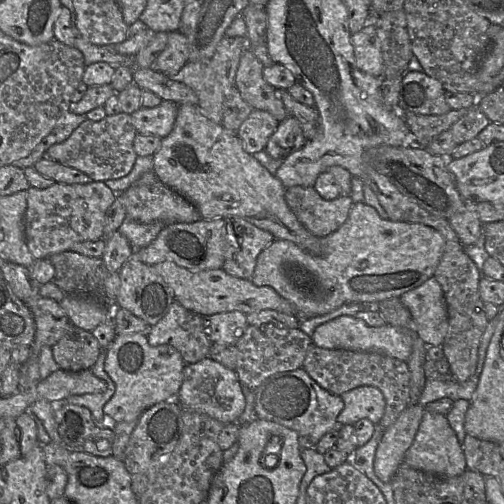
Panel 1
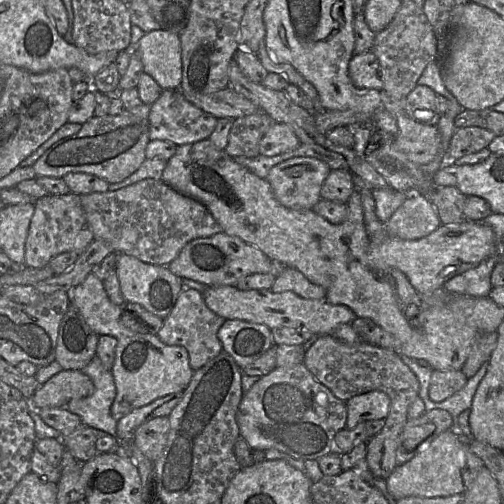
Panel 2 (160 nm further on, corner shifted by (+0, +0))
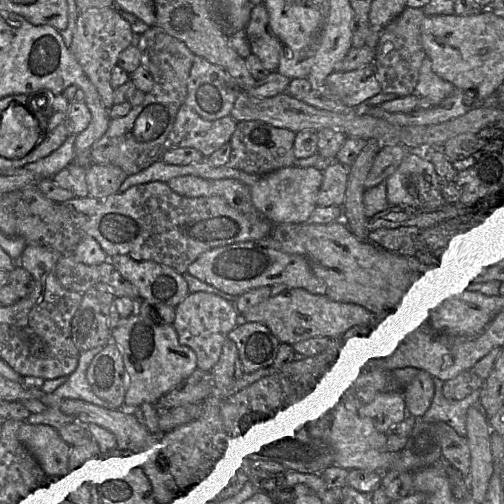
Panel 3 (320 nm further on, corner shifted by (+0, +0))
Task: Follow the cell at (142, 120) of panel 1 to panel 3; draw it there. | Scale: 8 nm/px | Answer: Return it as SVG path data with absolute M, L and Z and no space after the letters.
M185 103L177 113L167 139L167 149L194 148L207 158L230 142L237 123L230 116L217 120L203 119Z

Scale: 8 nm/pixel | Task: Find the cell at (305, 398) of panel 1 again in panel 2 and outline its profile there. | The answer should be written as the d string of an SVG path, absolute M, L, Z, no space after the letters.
M303 363L290 367L275 368L271 373L257 380L244 393L239 404L236 422L239 434L252 450L278 450L297 460L318 460L330 454L331 443L335 435L346 428L346 403L336 398L333 393L318 382Z

